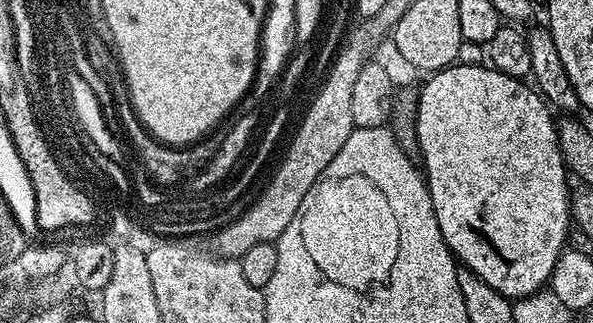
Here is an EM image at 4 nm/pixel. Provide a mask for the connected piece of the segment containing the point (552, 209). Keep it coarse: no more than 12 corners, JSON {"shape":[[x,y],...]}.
{"shape":[[490,65],[419,91],[445,245],[510,301],[573,228],[552,108]]}

